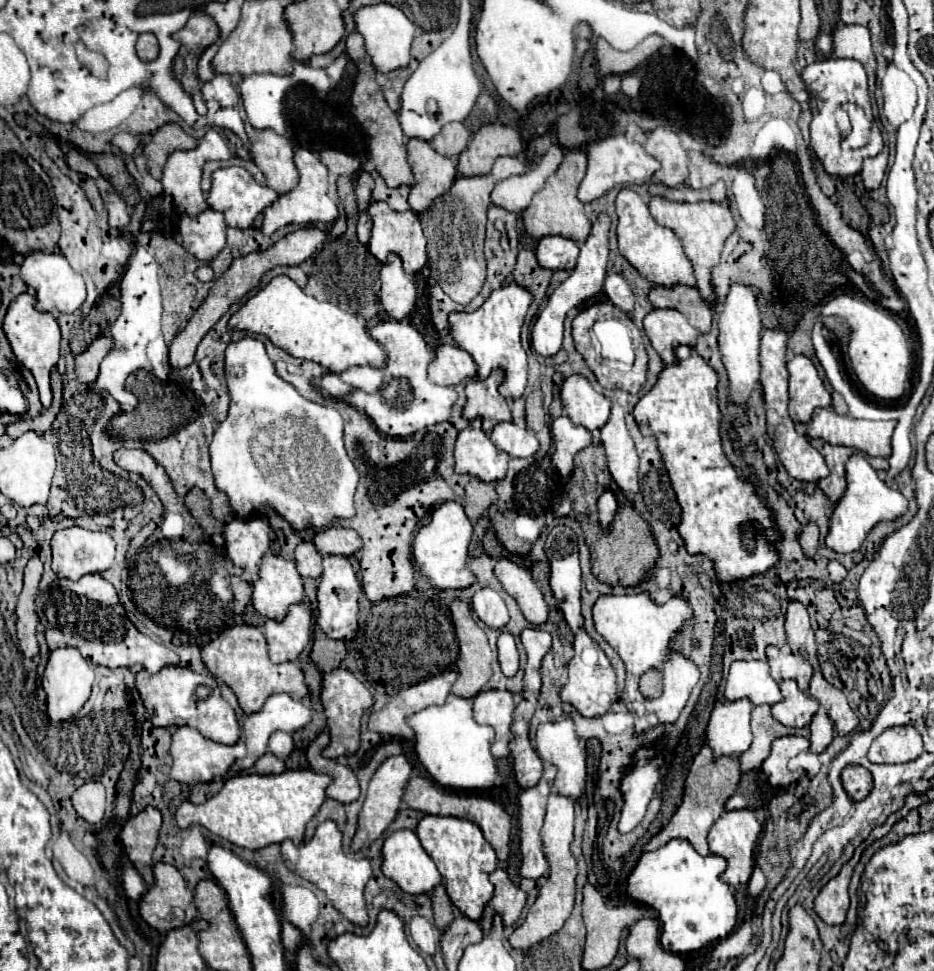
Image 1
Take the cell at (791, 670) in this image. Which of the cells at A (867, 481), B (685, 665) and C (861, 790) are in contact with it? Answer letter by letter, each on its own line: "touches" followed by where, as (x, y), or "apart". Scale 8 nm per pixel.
A: apart
B: apart
C: apart

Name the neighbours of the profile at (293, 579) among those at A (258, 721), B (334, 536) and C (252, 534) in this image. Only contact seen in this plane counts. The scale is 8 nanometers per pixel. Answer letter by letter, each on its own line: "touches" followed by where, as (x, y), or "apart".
A: apart
B: apart
C: touches (259, 570)

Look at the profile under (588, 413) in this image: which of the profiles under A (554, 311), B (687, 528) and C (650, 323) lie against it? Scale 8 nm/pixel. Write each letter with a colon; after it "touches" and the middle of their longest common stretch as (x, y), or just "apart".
A: apart
B: apart
C: apart

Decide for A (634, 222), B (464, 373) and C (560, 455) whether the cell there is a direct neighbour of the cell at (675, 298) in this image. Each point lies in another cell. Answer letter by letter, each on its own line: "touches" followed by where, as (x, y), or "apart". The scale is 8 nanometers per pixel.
A: touches (674, 284)
B: apart
C: apart

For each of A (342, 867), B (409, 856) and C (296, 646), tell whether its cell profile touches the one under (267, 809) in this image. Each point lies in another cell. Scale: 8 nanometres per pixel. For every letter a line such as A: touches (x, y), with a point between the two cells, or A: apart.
A: touches (291, 841)
B: apart
C: apart

